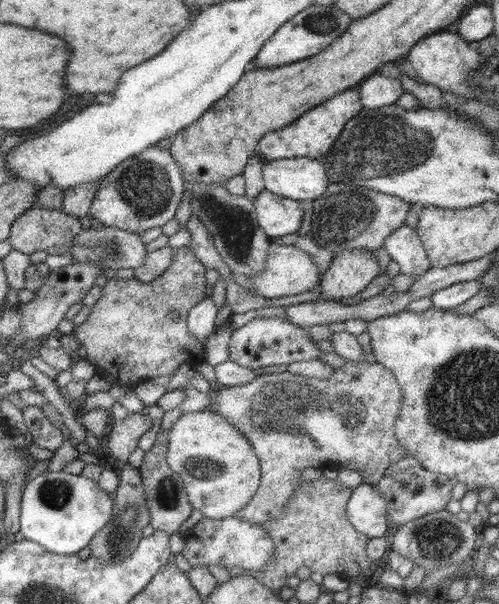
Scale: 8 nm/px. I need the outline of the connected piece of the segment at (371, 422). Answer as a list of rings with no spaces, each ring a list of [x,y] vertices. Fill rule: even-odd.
[[[362,360],[346,361],[329,378],[295,377],[288,370],[274,374],[268,374],[269,385],[266,383],[267,375],[262,374],[245,385],[223,387],[215,394],[210,394],[207,409],[237,426],[255,448],[260,461],[260,487],[254,498],[235,514],[237,517],[258,524],[277,518],[291,500],[295,488],[302,482],[300,470],[306,470],[307,467],[355,470],[362,476],[363,483],[375,485],[382,479],[390,464],[408,456],[395,433],[395,422],[403,408],[403,390],[394,373],[383,364]]]

